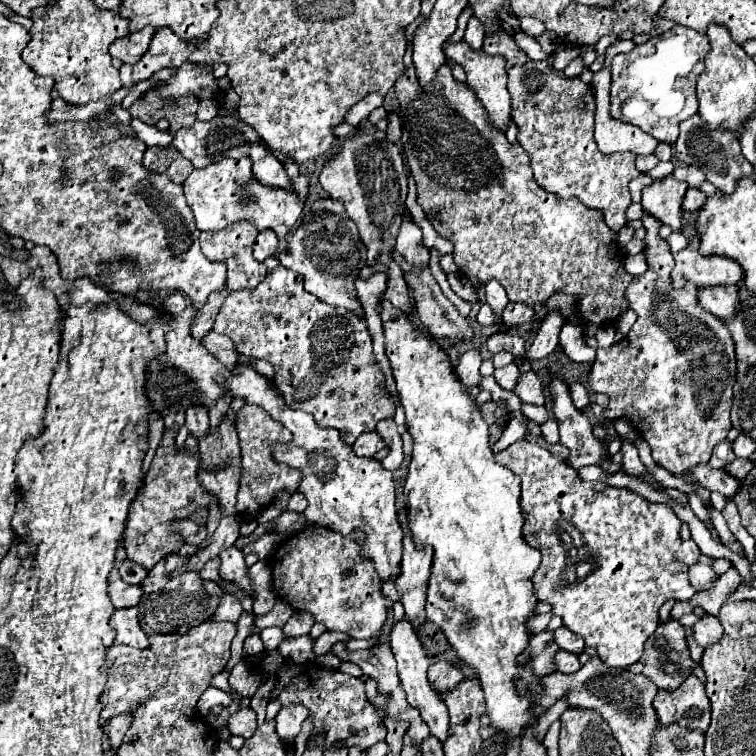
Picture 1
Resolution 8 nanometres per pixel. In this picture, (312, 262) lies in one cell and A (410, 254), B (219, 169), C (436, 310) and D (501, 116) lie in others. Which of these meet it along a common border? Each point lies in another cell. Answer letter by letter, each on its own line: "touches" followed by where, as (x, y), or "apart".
A: apart
B: touches (295, 224)
C: apart
D: apart

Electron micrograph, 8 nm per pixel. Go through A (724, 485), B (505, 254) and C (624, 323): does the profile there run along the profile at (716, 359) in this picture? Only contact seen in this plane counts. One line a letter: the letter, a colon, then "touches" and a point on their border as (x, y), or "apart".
A: touches (697, 480)
B: touches (626, 292)
C: touches (635, 321)

